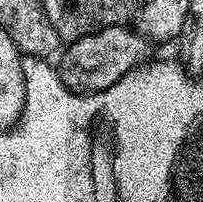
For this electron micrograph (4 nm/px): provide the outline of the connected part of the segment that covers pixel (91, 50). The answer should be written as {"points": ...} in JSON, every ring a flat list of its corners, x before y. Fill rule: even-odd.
{"points":[[128,26,104,28,100,32,95,32,93,36,71,41,63,49,64,57,61,58,60,64,58,63,60,81,65,88,73,94,101,92,114,86,114,82,118,82,118,78,125,76,131,68,139,68,145,59,145,41,130,29]]}

